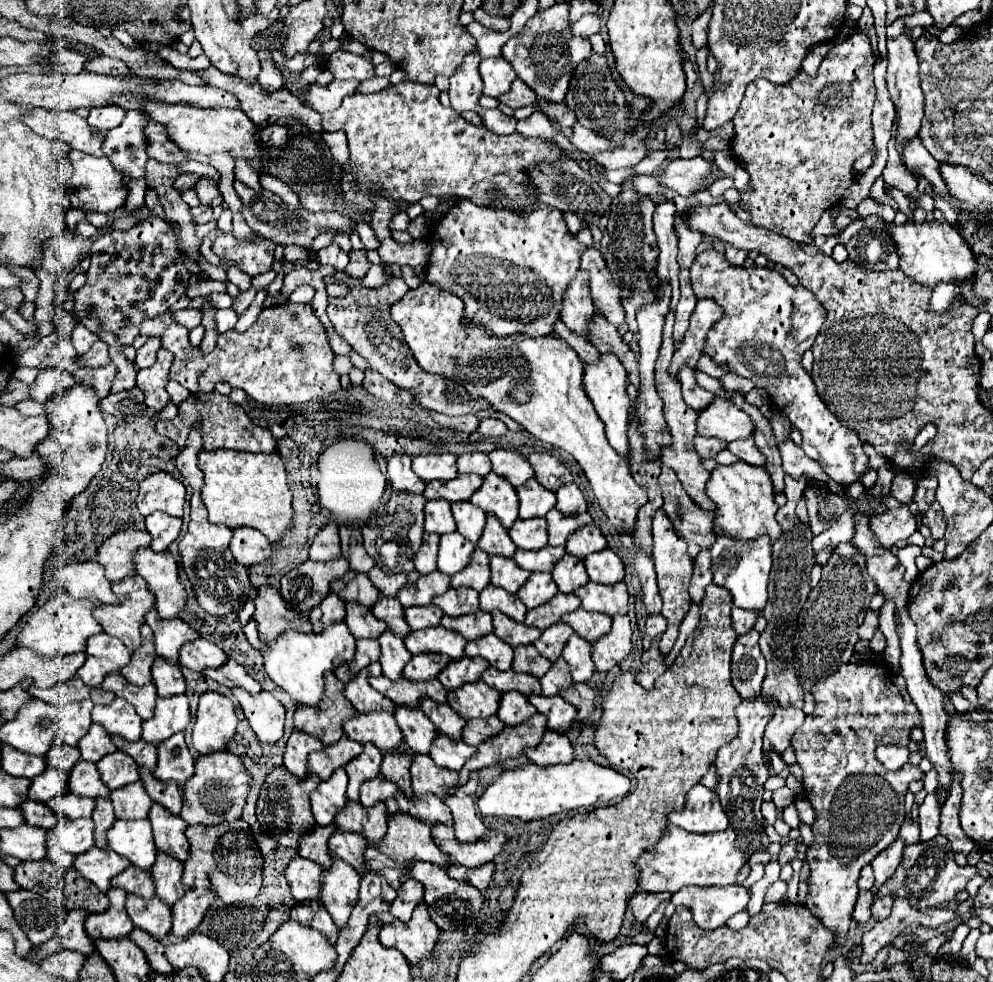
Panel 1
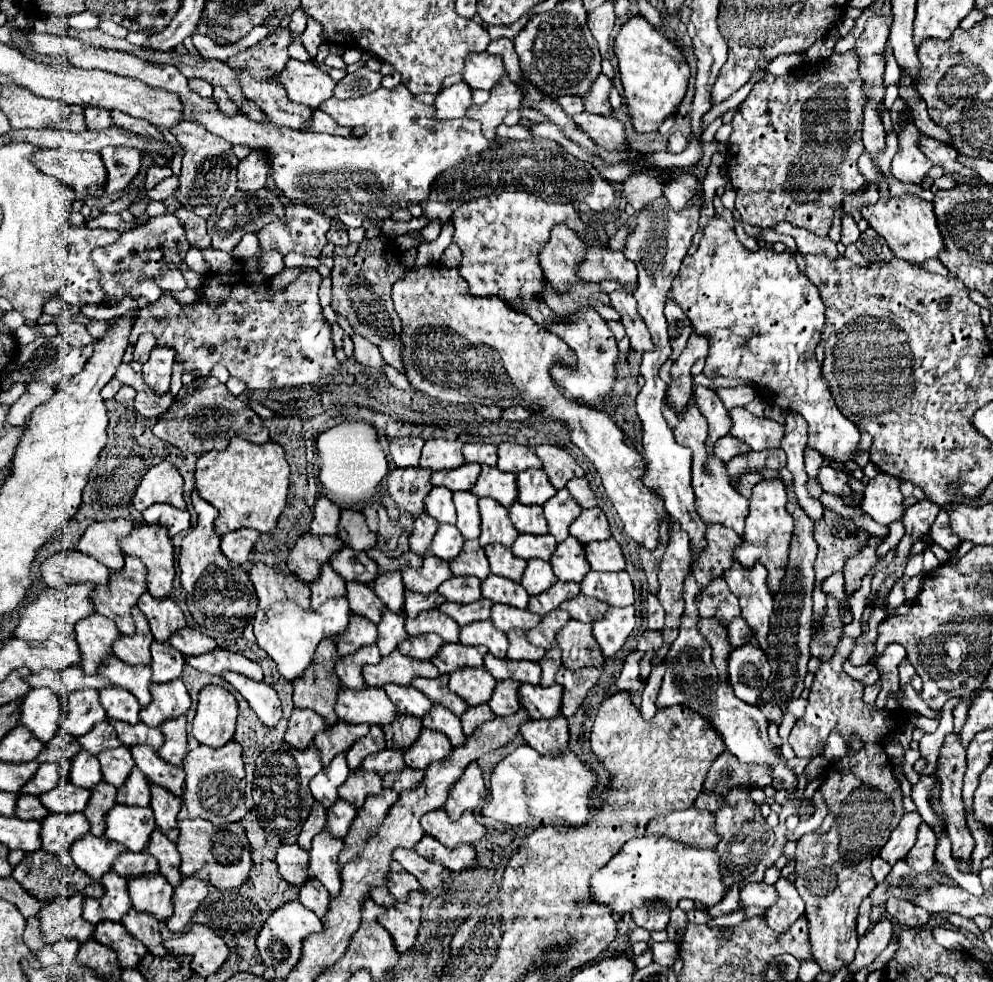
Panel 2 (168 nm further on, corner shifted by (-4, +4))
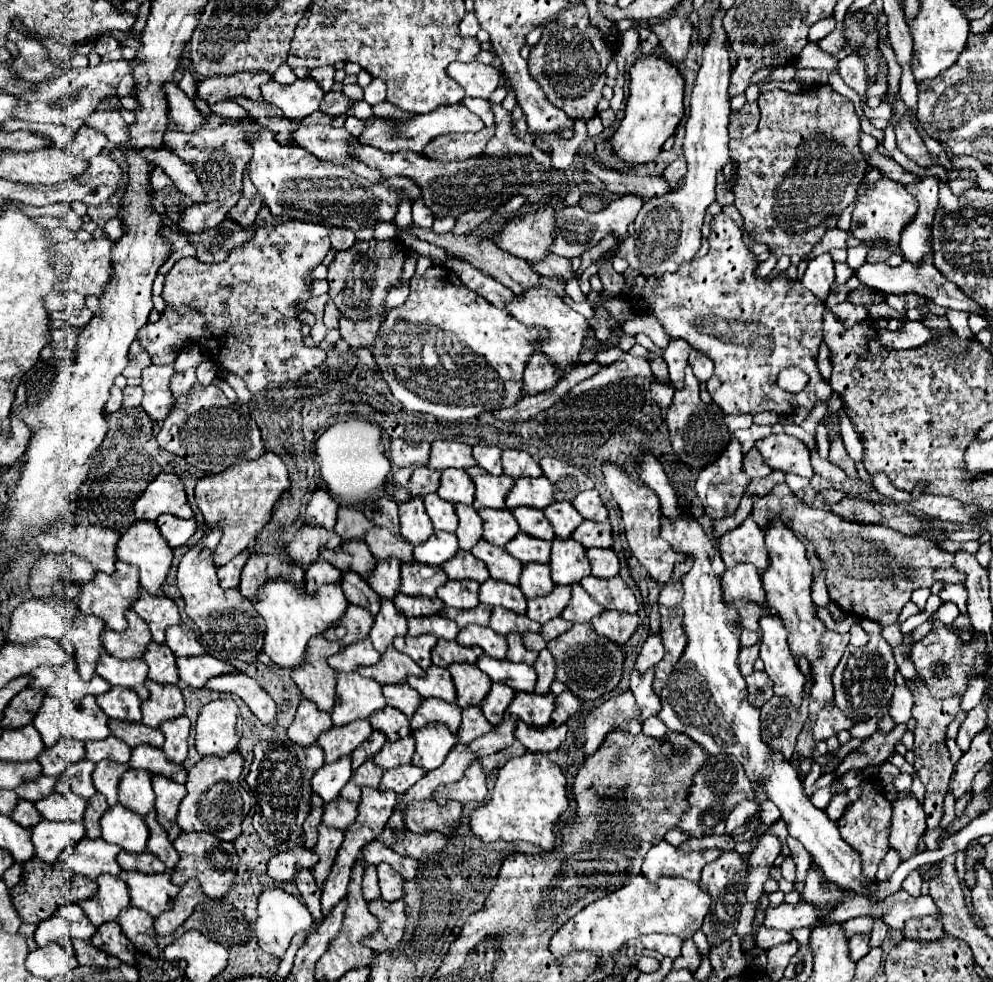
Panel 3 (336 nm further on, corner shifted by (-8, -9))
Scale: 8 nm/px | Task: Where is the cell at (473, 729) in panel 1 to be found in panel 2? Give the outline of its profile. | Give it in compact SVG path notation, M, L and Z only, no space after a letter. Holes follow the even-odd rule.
M487 704L471 706L471 708L467 708L467 712L461 716L463 732L469 736L469 734L473 734L475 728L479 728L483 722L493 720L493 718L495 718L495 714L493 714L493 710L491 710Z

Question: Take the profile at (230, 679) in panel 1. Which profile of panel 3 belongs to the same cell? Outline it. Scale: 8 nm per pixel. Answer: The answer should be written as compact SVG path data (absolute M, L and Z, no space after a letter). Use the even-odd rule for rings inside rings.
M197 655L197 657L177 657L175 659L177 663L177 673L179 673L179 679L185 681L189 687L203 687L203 683L211 677L217 677L217 675L225 675L229 671L237 671L235 667L231 667L229 663L225 661L219 661L211 655Z

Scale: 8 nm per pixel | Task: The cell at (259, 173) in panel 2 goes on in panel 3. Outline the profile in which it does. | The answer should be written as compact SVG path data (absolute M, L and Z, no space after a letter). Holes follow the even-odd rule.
M259 195L253 197L253 199L241 197L239 203L225 215L225 219L233 221L233 223L239 223L241 227L251 227L261 205L263 205L263 199Z

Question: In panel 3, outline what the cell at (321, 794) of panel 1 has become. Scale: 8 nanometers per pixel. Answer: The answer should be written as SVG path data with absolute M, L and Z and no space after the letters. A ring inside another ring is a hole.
M347 755L345 759L337 759L337 763L325 763L311 779L313 791L317 795L321 795L321 799L325 803L333 801L339 797L341 787L349 781L349 777L353 775L351 769L351 757Z

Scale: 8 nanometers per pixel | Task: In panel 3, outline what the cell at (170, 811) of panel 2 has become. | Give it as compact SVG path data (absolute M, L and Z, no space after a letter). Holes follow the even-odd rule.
M153 775L153 789L157 795L155 809L157 809L159 823L167 829L169 839L173 841L181 833L181 829L175 823L175 815L179 811L179 803L187 795L187 789L185 789L185 785L173 783L173 779L165 779L161 775Z

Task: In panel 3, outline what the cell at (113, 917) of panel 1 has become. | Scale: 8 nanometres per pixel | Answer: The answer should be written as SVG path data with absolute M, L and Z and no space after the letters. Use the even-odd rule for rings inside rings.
M99 875L97 885L99 885L97 893L91 899L85 899L79 903L95 927L107 921L115 921L119 913L131 905L129 889L119 877Z

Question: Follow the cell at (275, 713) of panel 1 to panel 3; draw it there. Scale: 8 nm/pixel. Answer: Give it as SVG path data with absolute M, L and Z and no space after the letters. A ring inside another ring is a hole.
M229 673L229 675L219 675L219 677L209 679L203 687L211 689L211 691L235 695L235 697L239 697L239 699L243 699L247 703L247 707L255 713L255 717L259 717L261 723L265 723L265 725L275 723L277 705L259 687L259 683L253 677L249 677L245 673Z

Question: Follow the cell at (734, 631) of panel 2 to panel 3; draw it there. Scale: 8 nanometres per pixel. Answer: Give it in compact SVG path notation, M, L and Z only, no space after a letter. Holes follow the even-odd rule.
M757 645L745 647L745 649L739 651L739 671L741 671L743 677L753 673L753 663L755 663L757 657L759 657L759 647Z

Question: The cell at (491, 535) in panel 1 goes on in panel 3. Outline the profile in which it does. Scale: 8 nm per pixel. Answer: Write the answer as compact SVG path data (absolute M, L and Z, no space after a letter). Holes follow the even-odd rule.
M481 509L479 511L481 519L483 519L483 537L493 543L493 545L505 545L507 541L511 541L517 531L519 525L513 519L509 509L501 509L501 511L493 511L493 509Z

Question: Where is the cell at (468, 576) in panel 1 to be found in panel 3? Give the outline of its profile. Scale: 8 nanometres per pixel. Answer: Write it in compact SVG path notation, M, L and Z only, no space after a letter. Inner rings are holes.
M457 551L457 555L449 561L445 561L443 571L447 573L449 579L461 581L461 579L473 579L477 583L483 583L489 579L489 571L485 563L481 563L477 557L473 557L469 551Z

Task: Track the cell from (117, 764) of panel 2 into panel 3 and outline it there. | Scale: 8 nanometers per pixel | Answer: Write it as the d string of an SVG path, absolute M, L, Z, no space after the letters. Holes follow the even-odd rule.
M103 759L97 763L93 771L93 781L97 791L101 791L107 797L107 803L113 807L117 803L117 787L121 781L121 775L129 769L129 765L121 765L109 759Z

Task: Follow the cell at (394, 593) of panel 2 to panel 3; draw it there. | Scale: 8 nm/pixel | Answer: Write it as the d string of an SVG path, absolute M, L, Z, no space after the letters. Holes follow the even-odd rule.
M381 559L381 563L377 563L369 575L365 575L365 581L381 597L393 599L399 589L399 565L401 563L397 563L397 559Z

